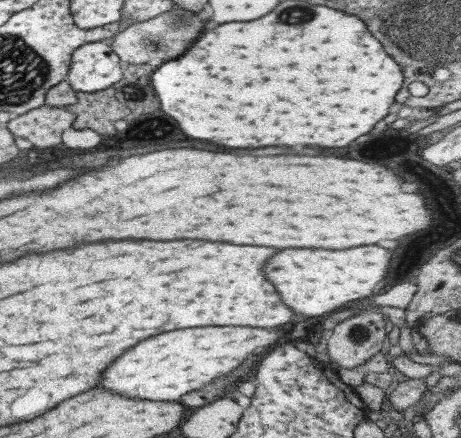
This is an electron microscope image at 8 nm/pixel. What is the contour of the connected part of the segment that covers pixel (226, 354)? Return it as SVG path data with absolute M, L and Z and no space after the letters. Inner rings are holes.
M207 326L207 328L187 328L171 330L147 338L135 344L131 350L123 352L111 366L97 386L109 388L117 394L129 398L145 400L167 400L175 402L183 394L205 386L217 376L225 376L235 370L249 354L273 348L281 340L281 330L263 330L263 328L233 328L233 326Z

